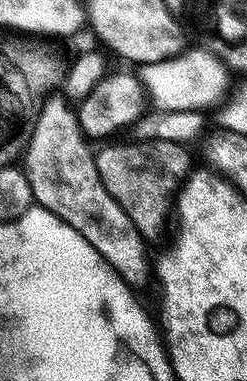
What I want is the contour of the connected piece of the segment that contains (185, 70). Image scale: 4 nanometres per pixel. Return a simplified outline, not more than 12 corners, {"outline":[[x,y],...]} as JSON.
{"outline":[[202,46],[144,64],[137,79],[161,111],[212,108],[229,69]]}

